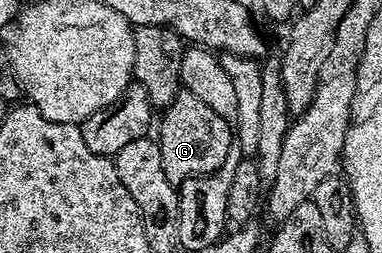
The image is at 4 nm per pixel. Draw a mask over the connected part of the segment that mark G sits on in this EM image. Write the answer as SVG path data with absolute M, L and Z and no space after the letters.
M180 89L174 100L162 111L162 118L157 122L155 139L161 148L161 164L169 182L178 187L184 180L196 178L203 174L214 174L228 159L229 148L235 145L232 123L214 112L199 96L188 90Z

